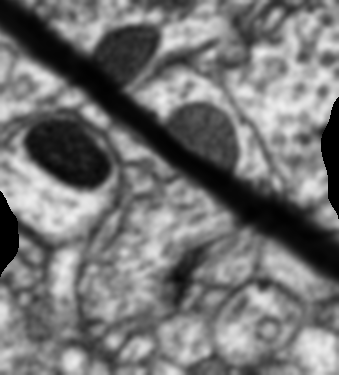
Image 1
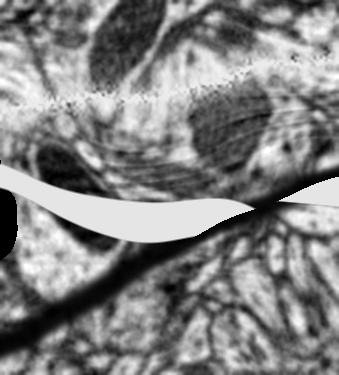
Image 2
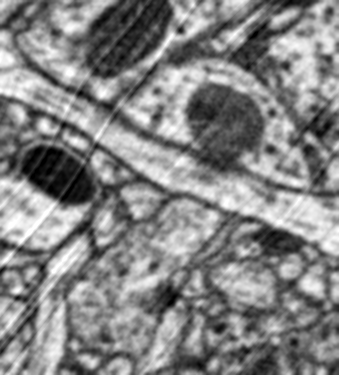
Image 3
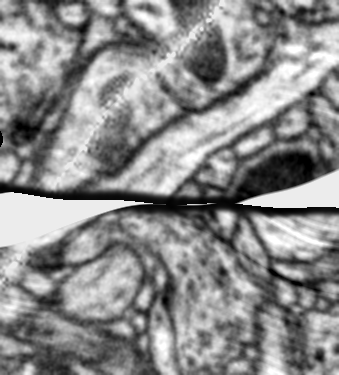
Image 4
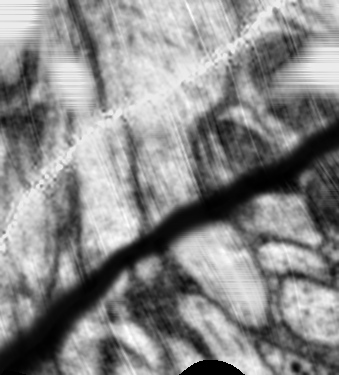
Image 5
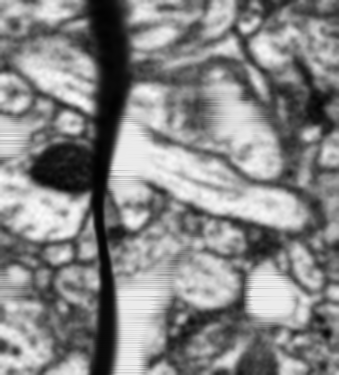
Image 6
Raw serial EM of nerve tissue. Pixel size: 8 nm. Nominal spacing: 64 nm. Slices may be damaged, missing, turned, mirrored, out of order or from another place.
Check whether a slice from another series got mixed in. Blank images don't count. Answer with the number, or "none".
5

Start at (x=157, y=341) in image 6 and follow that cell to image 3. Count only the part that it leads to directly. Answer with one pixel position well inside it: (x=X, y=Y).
(x=174, y=318)

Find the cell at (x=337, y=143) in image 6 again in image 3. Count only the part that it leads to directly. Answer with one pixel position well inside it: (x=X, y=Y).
(x=338, y=174)

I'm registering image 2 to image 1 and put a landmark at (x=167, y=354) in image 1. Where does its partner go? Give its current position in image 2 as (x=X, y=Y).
(x=161, y=364)

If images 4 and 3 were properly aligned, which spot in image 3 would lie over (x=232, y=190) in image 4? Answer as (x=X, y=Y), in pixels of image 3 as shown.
(x=91, y=181)

